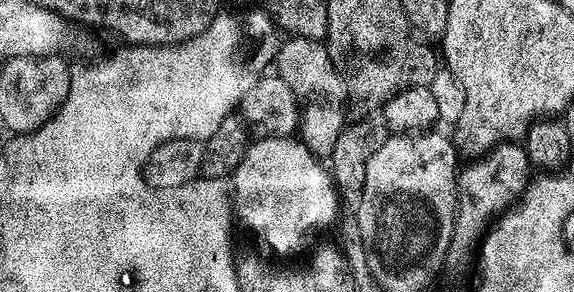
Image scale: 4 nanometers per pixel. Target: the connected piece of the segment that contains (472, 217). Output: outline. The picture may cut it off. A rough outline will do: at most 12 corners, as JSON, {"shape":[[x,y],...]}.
{"shape":[[499,145],[458,173],[453,244],[529,188],[528,150]]}

